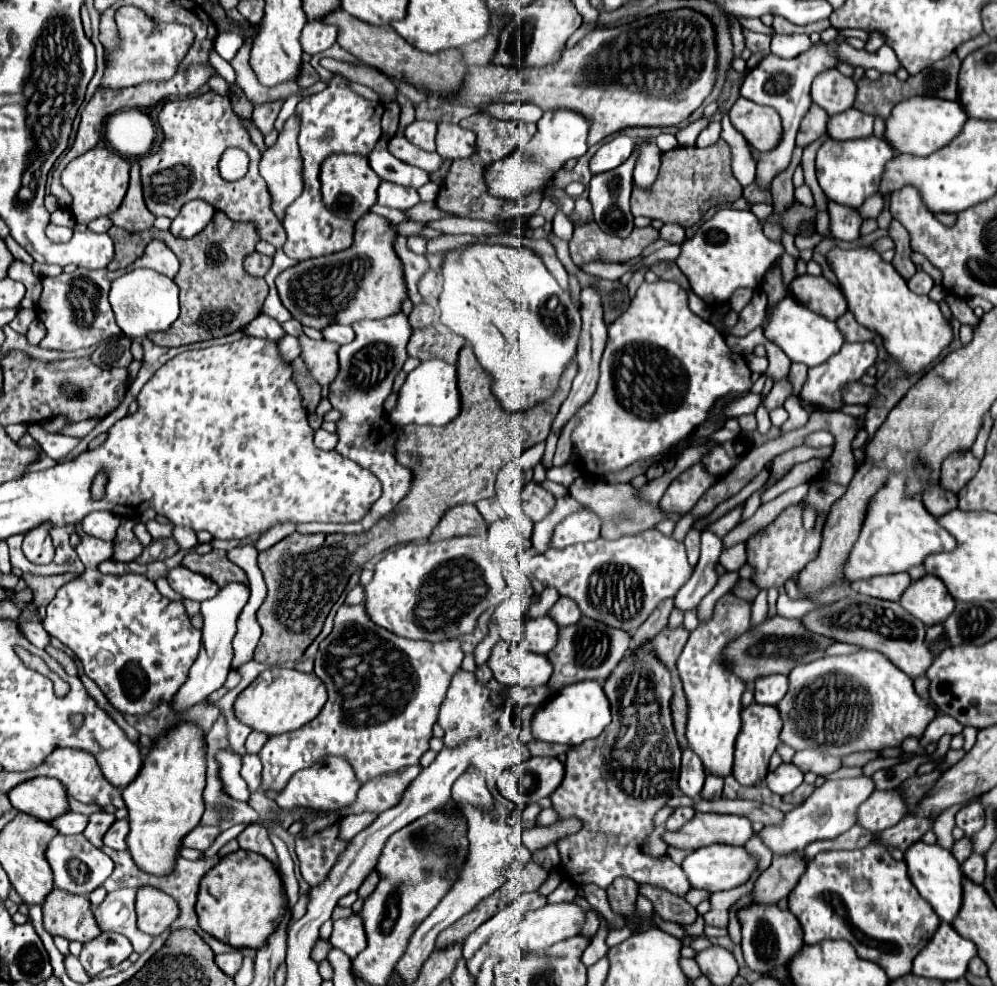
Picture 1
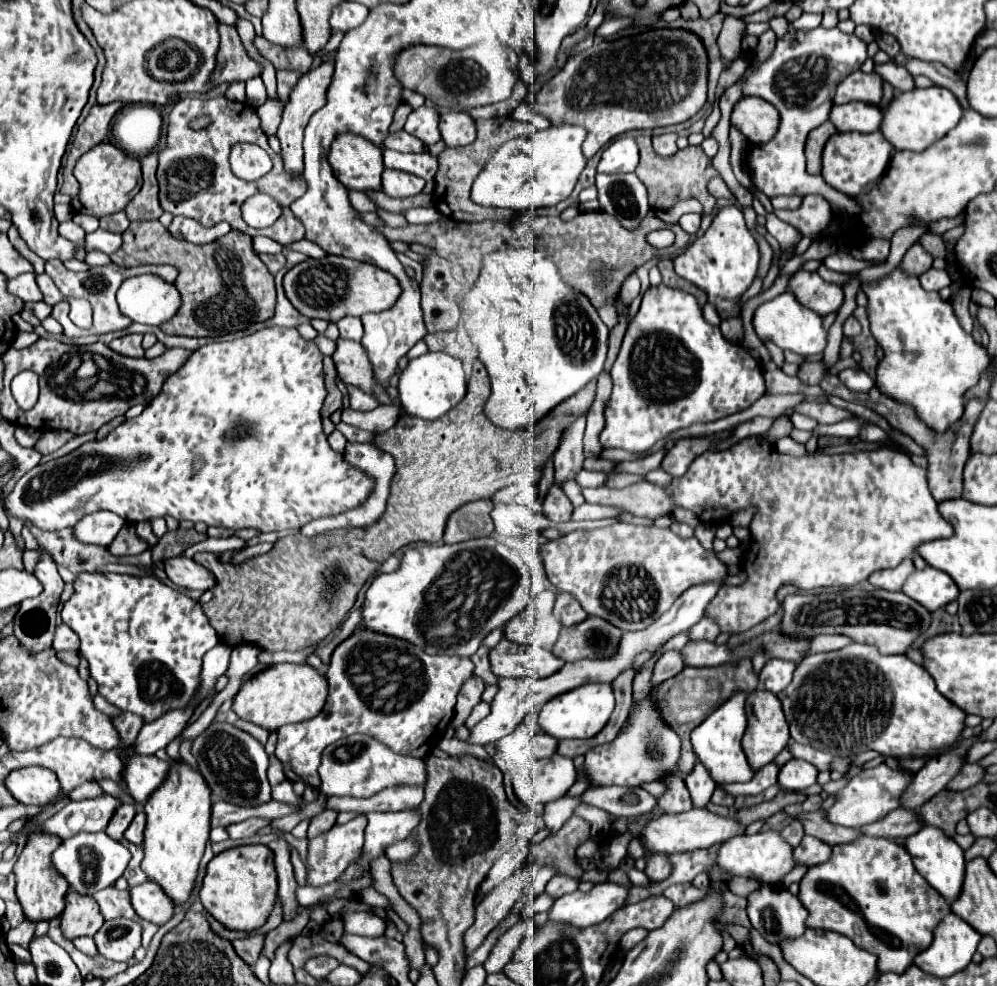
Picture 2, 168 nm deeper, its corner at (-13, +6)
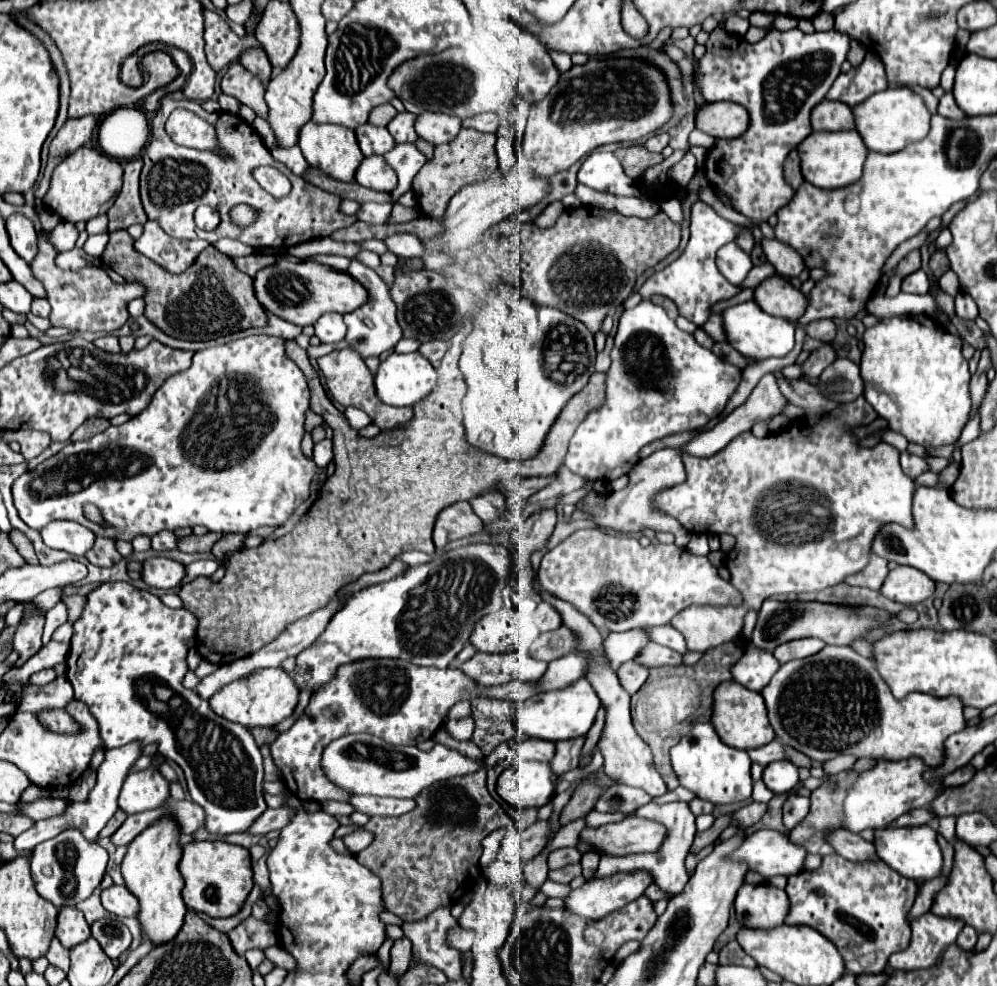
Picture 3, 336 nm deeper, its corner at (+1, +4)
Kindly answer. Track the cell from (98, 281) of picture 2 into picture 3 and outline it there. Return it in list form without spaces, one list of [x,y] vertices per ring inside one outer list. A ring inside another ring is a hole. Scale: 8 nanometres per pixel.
[[[38,231],[38,249],[40,251],[30,267],[48,291],[48,301],[52,305],[50,321],[54,327],[70,327],[72,331],[116,331],[130,317],[126,311],[126,303],[144,295],[144,287],[140,283],[118,285],[100,267],[82,267],[78,271],[60,269],[56,265],[58,251],[54,251],[54,245],[48,241],[46,231]]]

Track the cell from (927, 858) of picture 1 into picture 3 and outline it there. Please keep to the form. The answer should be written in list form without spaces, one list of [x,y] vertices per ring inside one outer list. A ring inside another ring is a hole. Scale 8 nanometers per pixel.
[[[930,825],[918,827],[886,827],[874,831],[874,847],[878,857],[908,879],[934,879],[942,871],[942,853],[936,843],[936,831]]]

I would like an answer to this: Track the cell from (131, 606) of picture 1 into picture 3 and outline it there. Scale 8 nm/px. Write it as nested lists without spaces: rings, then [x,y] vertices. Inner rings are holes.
[[[128,582],[102,583],[88,593],[84,613],[74,623],[66,677],[74,687],[74,697],[86,703],[98,721],[100,739],[106,749],[132,741],[138,741],[142,747],[156,743],[158,753],[178,763],[184,771],[190,797],[206,811],[206,829],[218,835],[242,833],[268,809],[262,791],[262,753],[250,729],[216,715],[208,701],[182,687],[182,679],[188,673],[186,641],[196,635],[196,625],[198,621],[190,611],[170,609],[156,595],[140,591]]]

